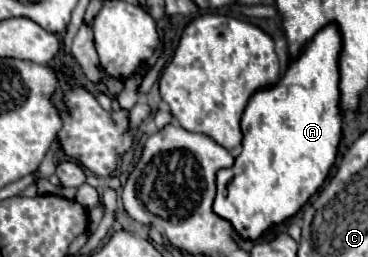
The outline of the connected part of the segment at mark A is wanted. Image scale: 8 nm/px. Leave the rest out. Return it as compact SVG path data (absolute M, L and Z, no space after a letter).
M328 24L320 30L304 48L304 52L288 64L286 76L272 88L258 90L242 116L242 152L236 156L230 168L216 174L216 200L214 212L228 220L242 240L258 240L268 234L270 228L284 224L292 218L312 194L322 186L330 166L336 160L336 148L342 138L342 112L340 112L340 90L338 90L338 54L340 54L340 32L336 24Z

